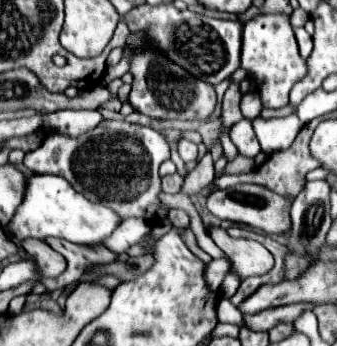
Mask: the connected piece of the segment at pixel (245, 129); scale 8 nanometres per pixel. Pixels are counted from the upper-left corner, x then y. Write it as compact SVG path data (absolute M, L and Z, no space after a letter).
M239 120L231 130L229 130L229 136L233 140L233 144L237 146L237 150L243 154L243 156L249 156L249 158L255 158L259 152L261 152L261 146L257 142L257 136L255 136L255 130L251 126L249 120Z

